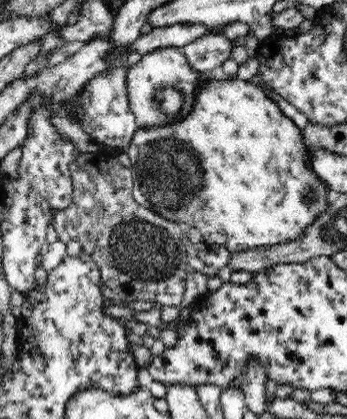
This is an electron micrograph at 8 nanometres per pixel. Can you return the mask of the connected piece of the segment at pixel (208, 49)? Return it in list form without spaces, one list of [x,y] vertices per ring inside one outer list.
[[[210,34],[185,45],[180,51],[186,56],[187,64],[194,71],[204,72],[220,67],[230,58],[233,47],[232,40],[222,34]]]

